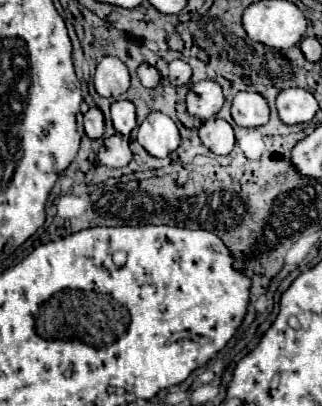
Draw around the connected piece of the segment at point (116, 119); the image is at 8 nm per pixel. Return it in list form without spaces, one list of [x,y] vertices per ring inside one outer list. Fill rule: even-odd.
[[[116,100],[110,106],[110,114],[112,114],[112,122],[114,128],[120,134],[130,134],[136,126],[136,112],[134,112],[134,104],[130,100]]]

